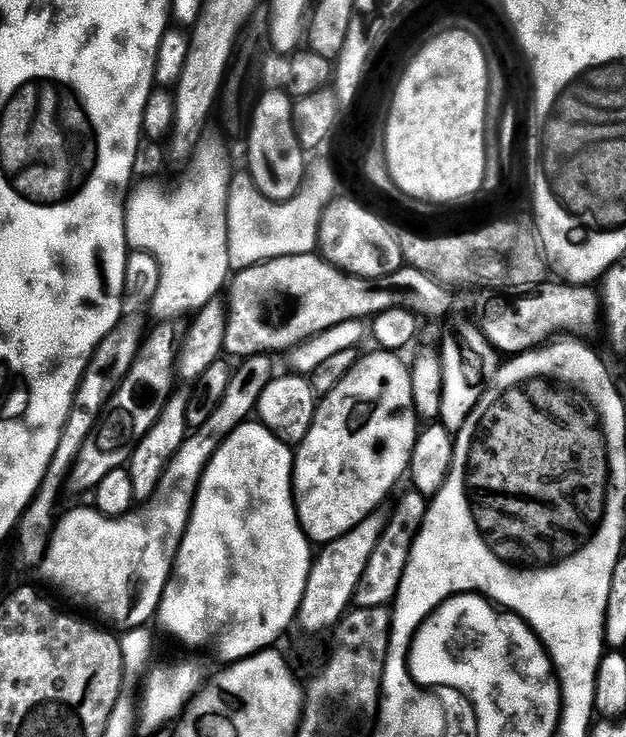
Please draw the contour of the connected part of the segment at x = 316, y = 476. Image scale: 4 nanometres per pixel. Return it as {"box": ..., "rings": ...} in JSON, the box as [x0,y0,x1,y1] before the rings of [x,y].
{"box":[292,350,418,546],"rings":[[[375,350],[376,352],[372,352],[367,356],[367,354],[361,355],[360,360],[356,365],[353,366],[351,370],[346,374],[346,378],[342,378],[342,382],[338,382],[338,386],[334,386],[334,390],[330,390],[330,394],[326,394],[316,405],[316,413],[314,414],[314,422],[310,426],[310,430],[306,434],[306,438],[302,441],[301,444],[295,449],[294,452],[294,467],[292,469],[292,491],[294,493],[294,499],[296,502],[296,513],[298,514],[298,518],[300,519],[300,526],[304,529],[304,533],[308,535],[309,541],[313,545],[323,546],[325,544],[329,544],[332,540],[337,540],[338,538],[342,538],[349,532],[350,530],[354,530],[354,526],[358,526],[365,518],[371,516],[373,512],[377,511],[381,507],[380,503],[383,502],[384,499],[387,498],[388,495],[392,492],[392,487],[395,486],[396,483],[399,482],[400,479],[405,479],[406,473],[409,471],[410,465],[412,463],[412,451],[414,450],[414,446],[416,445],[416,438],[418,435],[418,427],[416,428],[416,422],[418,423],[418,415],[415,406],[415,398],[412,392],[412,373],[410,371],[409,365],[406,363],[403,364],[399,359],[401,358],[397,353],[389,352],[387,350]]]}

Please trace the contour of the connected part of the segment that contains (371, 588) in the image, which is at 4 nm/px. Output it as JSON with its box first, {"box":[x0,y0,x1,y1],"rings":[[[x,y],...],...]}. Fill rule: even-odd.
{"box":[354,490,429,608],"rings":[[[408,490],[408,493],[396,504],[396,510],[390,514],[378,546],[374,546],[374,554],[370,554],[370,562],[356,588],[354,604],[356,608],[382,608],[391,605],[396,599],[396,592],[402,582],[402,574],[408,565],[412,553],[412,543],[420,533],[420,527],[428,513],[429,501],[422,493]]]}

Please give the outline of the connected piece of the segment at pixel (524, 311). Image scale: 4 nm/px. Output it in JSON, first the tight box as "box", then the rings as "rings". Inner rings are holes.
{"box":[481,281,602,356],"rings":[[[545,281],[533,291],[534,296],[522,299],[513,307],[501,307],[494,302],[487,306],[481,325],[492,346],[508,356],[520,355],[549,343],[561,334],[590,340],[600,330],[602,305],[599,293],[590,286],[554,282]]]}

